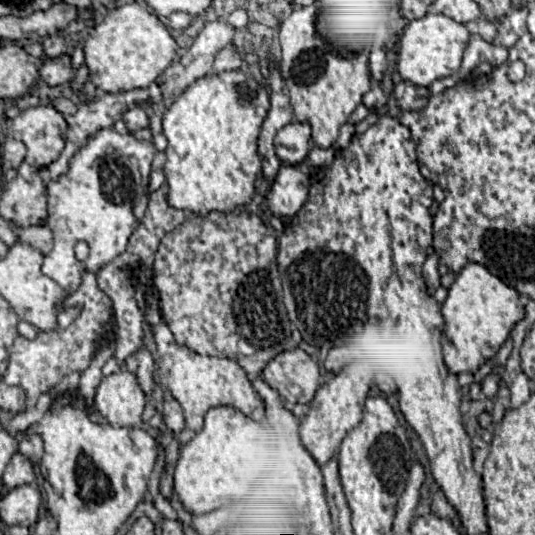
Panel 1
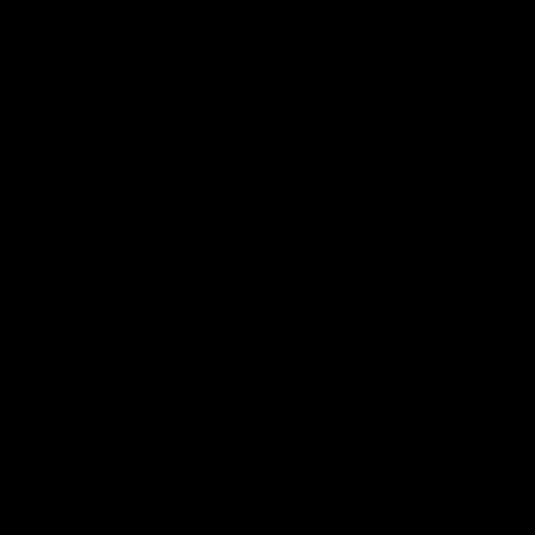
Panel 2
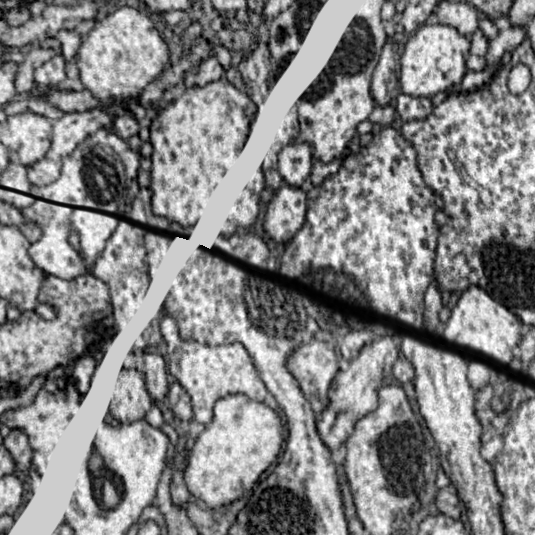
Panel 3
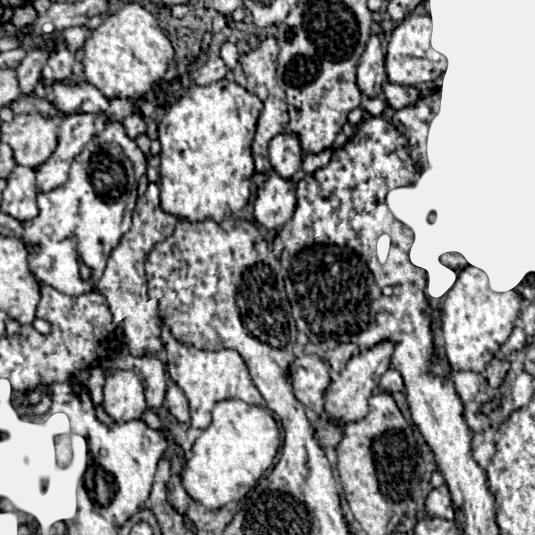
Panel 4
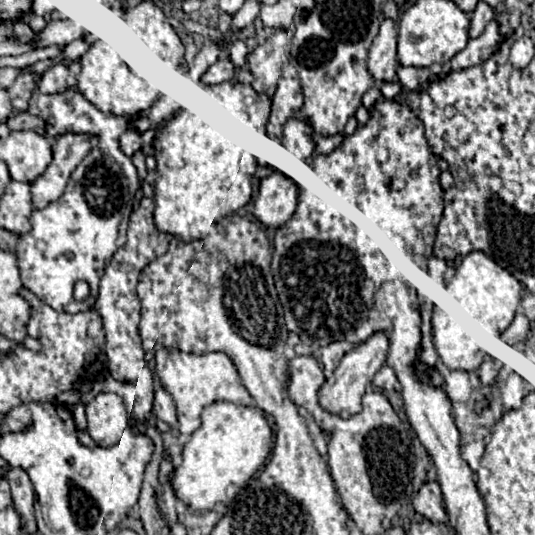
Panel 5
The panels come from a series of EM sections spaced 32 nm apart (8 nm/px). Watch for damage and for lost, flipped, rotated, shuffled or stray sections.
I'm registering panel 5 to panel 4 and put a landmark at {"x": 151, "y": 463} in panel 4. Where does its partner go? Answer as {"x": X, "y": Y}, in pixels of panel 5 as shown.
{"x": 139, "y": 468}

